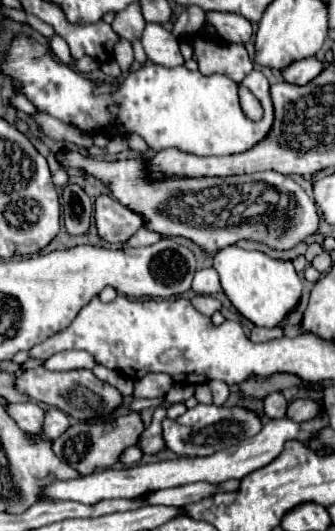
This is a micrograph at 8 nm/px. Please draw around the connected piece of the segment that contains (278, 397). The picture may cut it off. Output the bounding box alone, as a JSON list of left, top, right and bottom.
[263,393,287,419]

